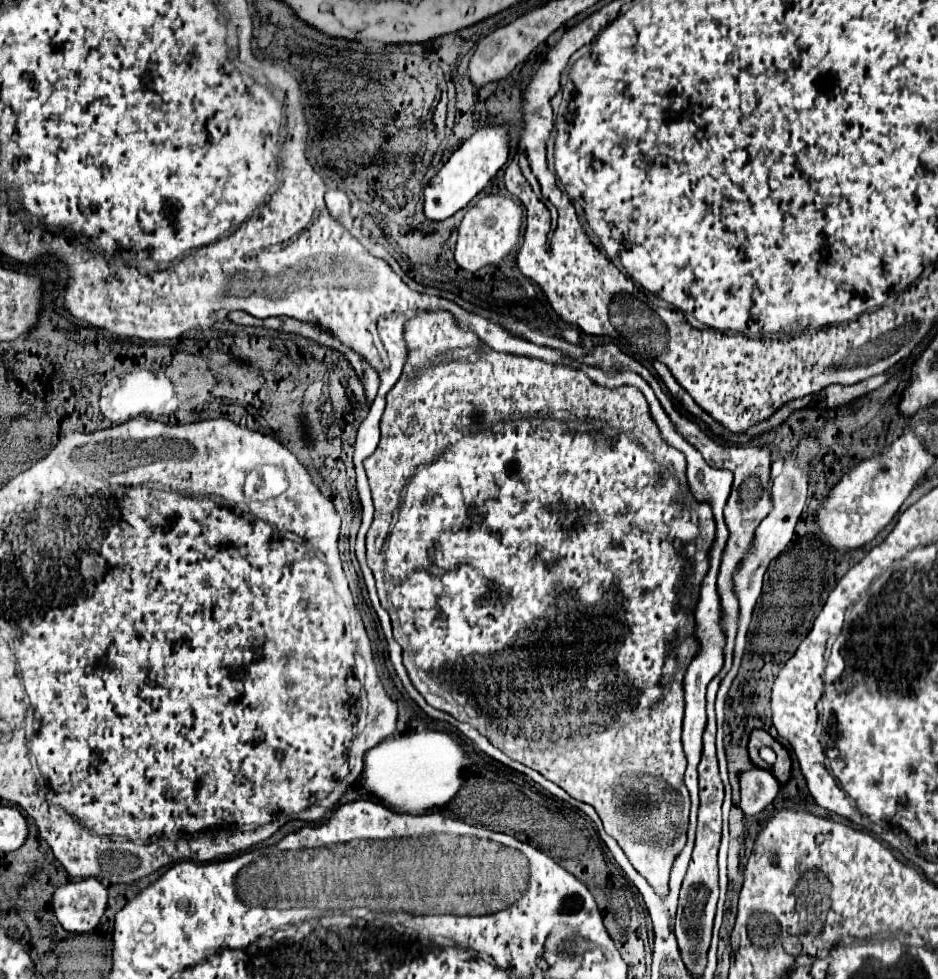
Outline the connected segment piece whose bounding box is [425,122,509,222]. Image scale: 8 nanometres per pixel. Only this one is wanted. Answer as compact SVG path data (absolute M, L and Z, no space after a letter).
M495 122L479 128L469 140L465 140L445 162L445 166L431 178L425 186L425 216L429 220L445 220L457 210L467 206L489 182L495 178L499 168L507 162L509 156L509 124Z

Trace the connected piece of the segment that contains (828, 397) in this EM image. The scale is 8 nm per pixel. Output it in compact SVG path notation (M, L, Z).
M879 374L879 376L867 378L867 380L863 380L863 382L857 382L857 384L853 384L853 386L833 384L833 386L829 386L829 388L825 388L821 406L823 406L823 408L837 408L837 406L849 404L851 400L855 400L855 398L859 398L859 396L865 396L867 392L877 390L877 388L883 386L887 380L889 380L887 374Z

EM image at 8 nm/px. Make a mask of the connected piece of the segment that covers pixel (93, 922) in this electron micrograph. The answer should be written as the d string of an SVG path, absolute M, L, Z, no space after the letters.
M97 878L69 882L53 894L53 912L67 932L83 934L95 930L105 908L107 890Z

